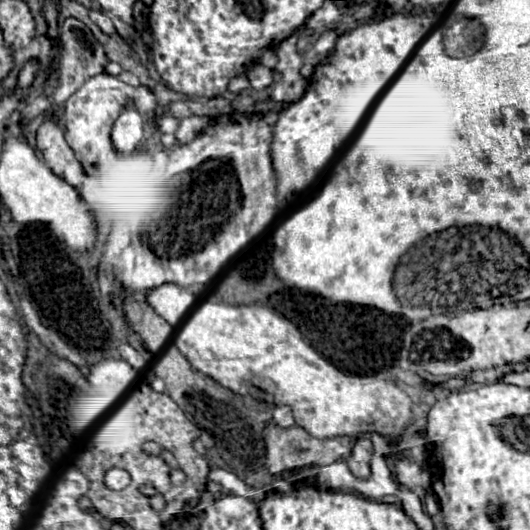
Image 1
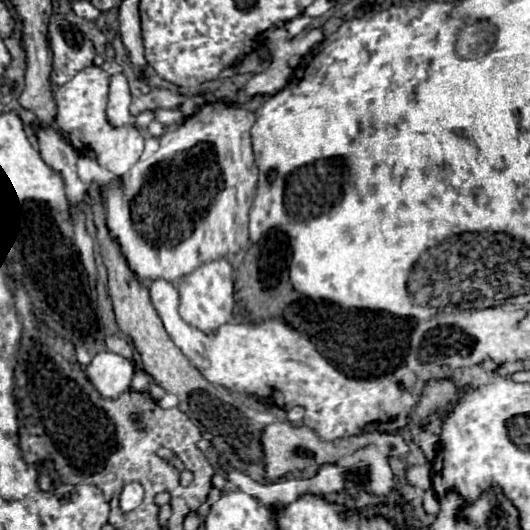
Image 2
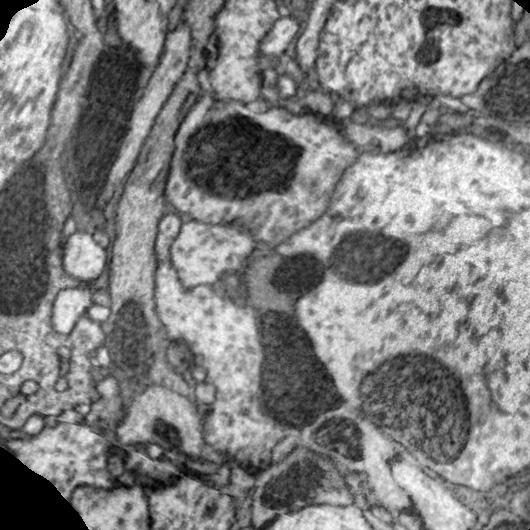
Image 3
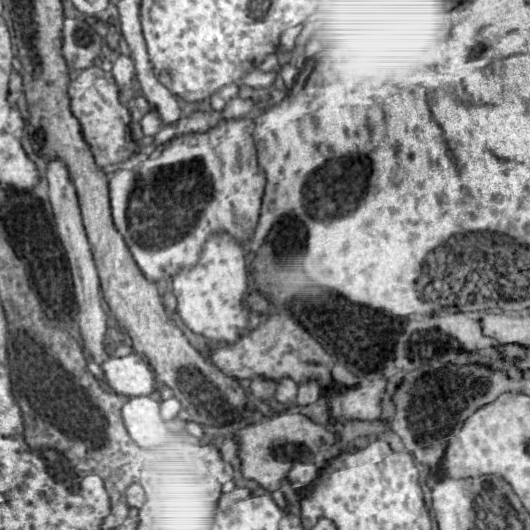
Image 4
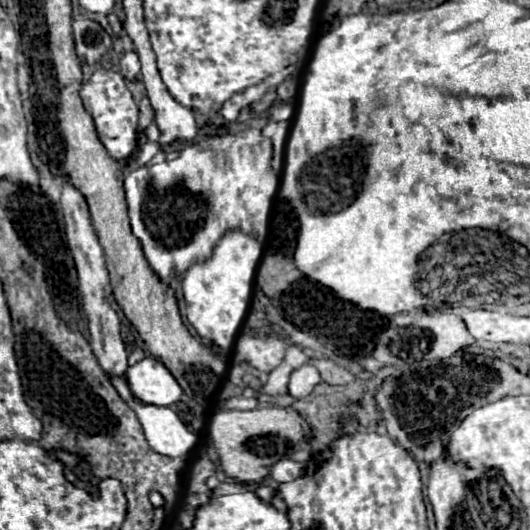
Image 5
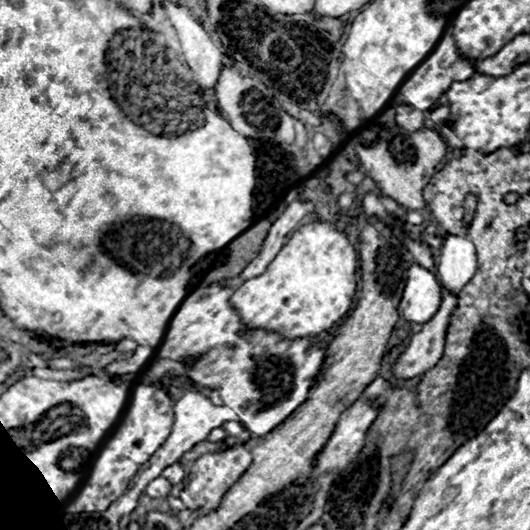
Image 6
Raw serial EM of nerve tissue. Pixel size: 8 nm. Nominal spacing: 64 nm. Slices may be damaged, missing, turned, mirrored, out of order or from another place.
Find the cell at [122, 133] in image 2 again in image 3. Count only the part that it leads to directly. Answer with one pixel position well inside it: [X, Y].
[233, 55]

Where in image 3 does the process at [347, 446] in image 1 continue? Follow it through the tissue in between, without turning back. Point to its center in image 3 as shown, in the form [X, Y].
[155, 415]

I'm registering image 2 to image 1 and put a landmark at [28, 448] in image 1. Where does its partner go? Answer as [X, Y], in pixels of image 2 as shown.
[9, 448]

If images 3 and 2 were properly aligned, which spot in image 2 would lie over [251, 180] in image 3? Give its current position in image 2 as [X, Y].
[194, 202]

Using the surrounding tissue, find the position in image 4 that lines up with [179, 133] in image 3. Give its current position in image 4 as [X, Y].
[112, 224]

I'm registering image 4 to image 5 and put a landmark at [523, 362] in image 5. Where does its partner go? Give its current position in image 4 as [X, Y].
[528, 364]

